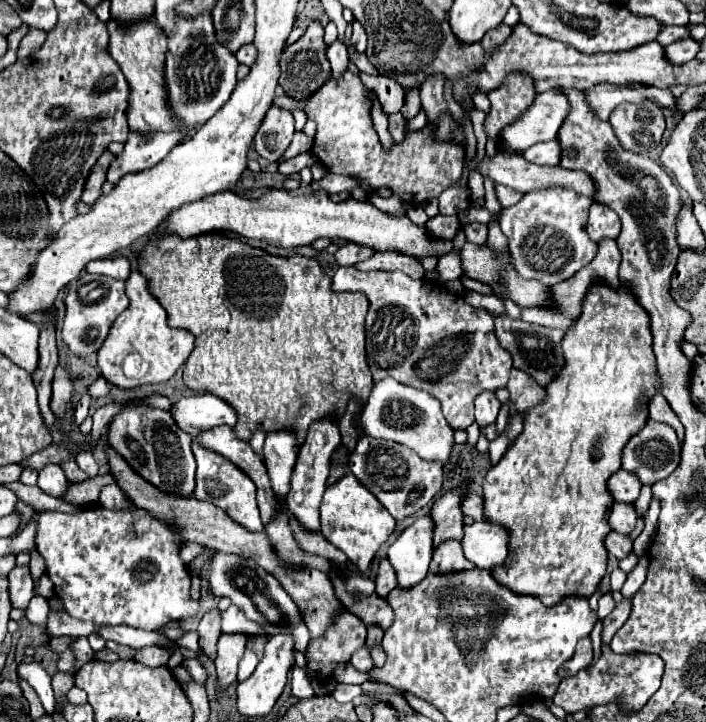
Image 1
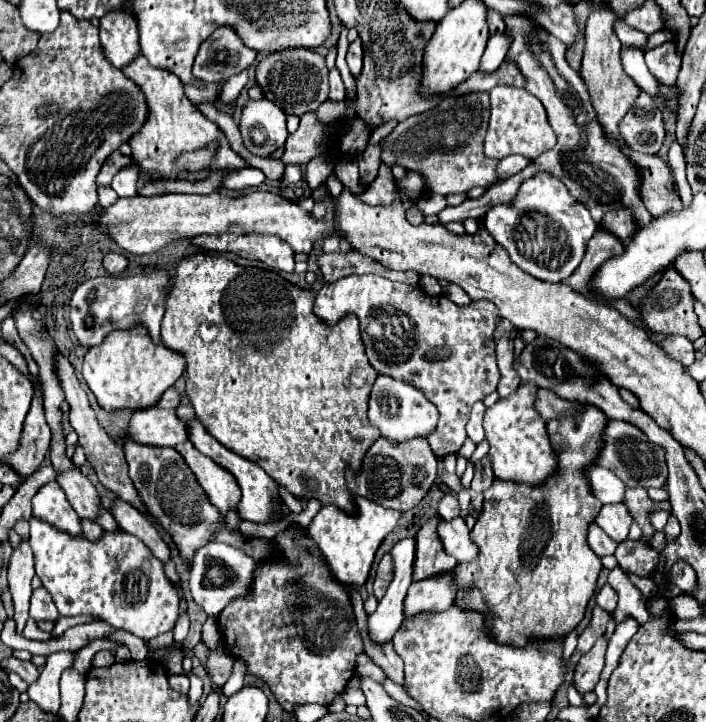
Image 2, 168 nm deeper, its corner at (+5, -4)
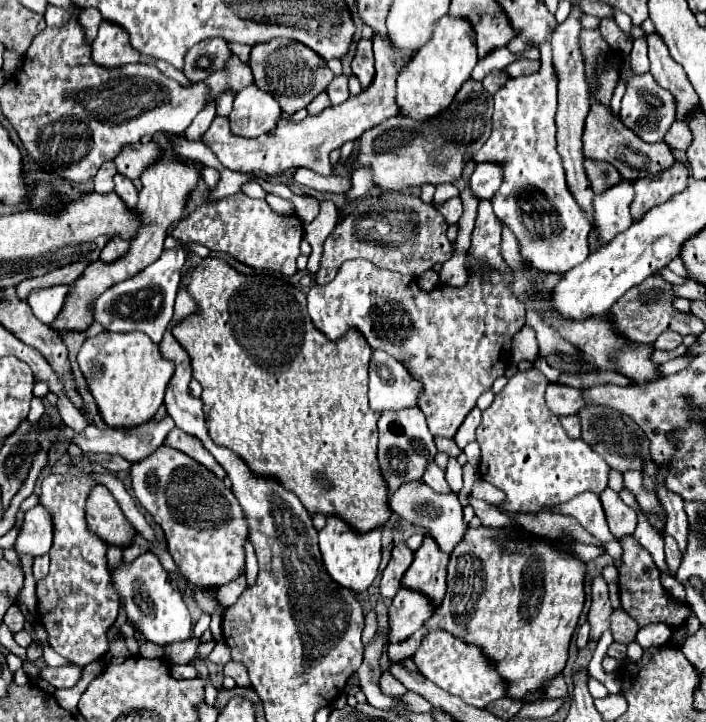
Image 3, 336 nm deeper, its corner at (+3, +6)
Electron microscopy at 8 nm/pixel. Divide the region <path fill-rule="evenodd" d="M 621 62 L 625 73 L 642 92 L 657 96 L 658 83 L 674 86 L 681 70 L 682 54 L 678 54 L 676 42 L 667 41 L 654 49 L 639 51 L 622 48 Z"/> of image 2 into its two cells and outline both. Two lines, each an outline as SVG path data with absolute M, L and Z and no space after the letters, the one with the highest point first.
M667 41L654 49L644 50L644 61L658 83L676 84L682 64L682 54L678 54L676 42Z
M622 48L621 62L625 73L639 85L642 92L657 96L658 82L646 66L644 51L635 48Z

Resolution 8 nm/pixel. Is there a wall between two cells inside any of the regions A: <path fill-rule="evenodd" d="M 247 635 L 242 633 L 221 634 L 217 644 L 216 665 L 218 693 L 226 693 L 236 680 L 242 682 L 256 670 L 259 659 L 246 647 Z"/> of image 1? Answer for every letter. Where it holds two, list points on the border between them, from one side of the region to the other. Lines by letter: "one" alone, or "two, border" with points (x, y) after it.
A: two, border (246, 648), (236, 667), (236, 679)

